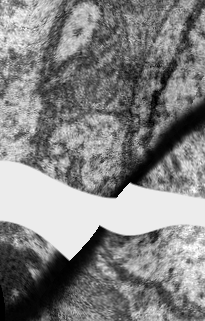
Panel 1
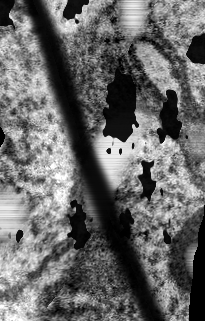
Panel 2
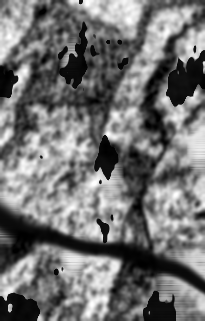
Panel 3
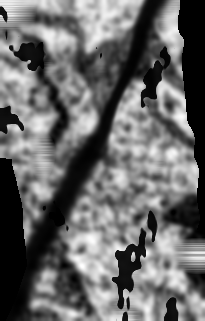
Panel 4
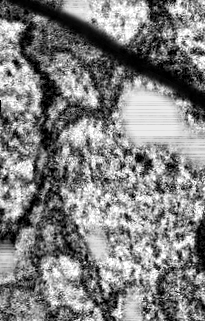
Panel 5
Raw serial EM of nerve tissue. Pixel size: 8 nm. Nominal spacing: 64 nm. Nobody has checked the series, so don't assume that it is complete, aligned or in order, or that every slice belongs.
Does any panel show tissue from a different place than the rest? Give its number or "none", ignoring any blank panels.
none

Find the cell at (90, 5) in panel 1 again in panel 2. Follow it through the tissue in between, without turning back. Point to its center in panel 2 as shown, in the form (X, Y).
(157, 67)

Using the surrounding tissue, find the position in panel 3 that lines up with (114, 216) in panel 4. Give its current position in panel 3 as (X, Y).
(81, 220)

